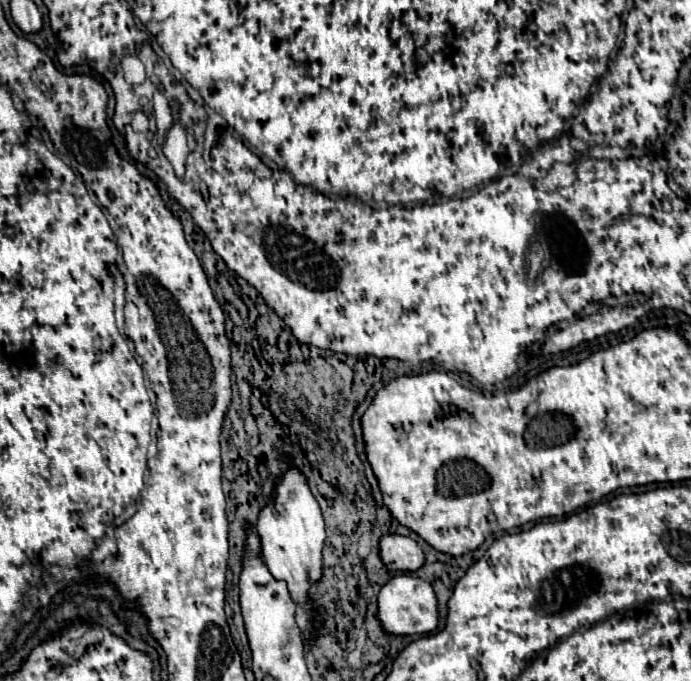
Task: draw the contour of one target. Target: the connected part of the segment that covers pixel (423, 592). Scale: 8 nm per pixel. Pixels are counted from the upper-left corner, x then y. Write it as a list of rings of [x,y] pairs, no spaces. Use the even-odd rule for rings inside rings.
[[[400,574],[388,580],[378,594],[378,620],[390,634],[428,634],[438,628],[438,598],[430,582]]]

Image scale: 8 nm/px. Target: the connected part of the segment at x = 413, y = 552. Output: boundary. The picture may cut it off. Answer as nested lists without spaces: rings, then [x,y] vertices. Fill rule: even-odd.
[[[388,534],[380,540],[380,556],[390,570],[400,572],[416,572],[426,562],[422,548],[410,536],[398,534]]]

